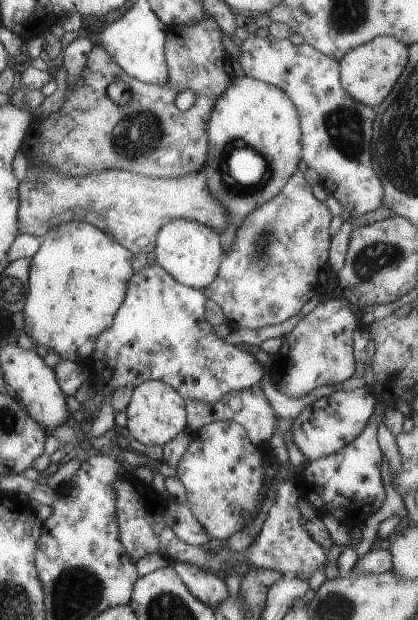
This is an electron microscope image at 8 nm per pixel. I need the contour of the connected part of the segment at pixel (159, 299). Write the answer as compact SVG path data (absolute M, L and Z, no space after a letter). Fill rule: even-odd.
M151 259L139 271L132 272L112 324L98 334L87 361L86 381L92 386L94 395L80 404L84 421L93 420L105 397L118 388L134 388L145 381L164 382L182 399L200 400L204 404L257 385L263 378L263 366L252 354L216 337L204 318L206 301L200 290L179 284L160 266L153 265Z

